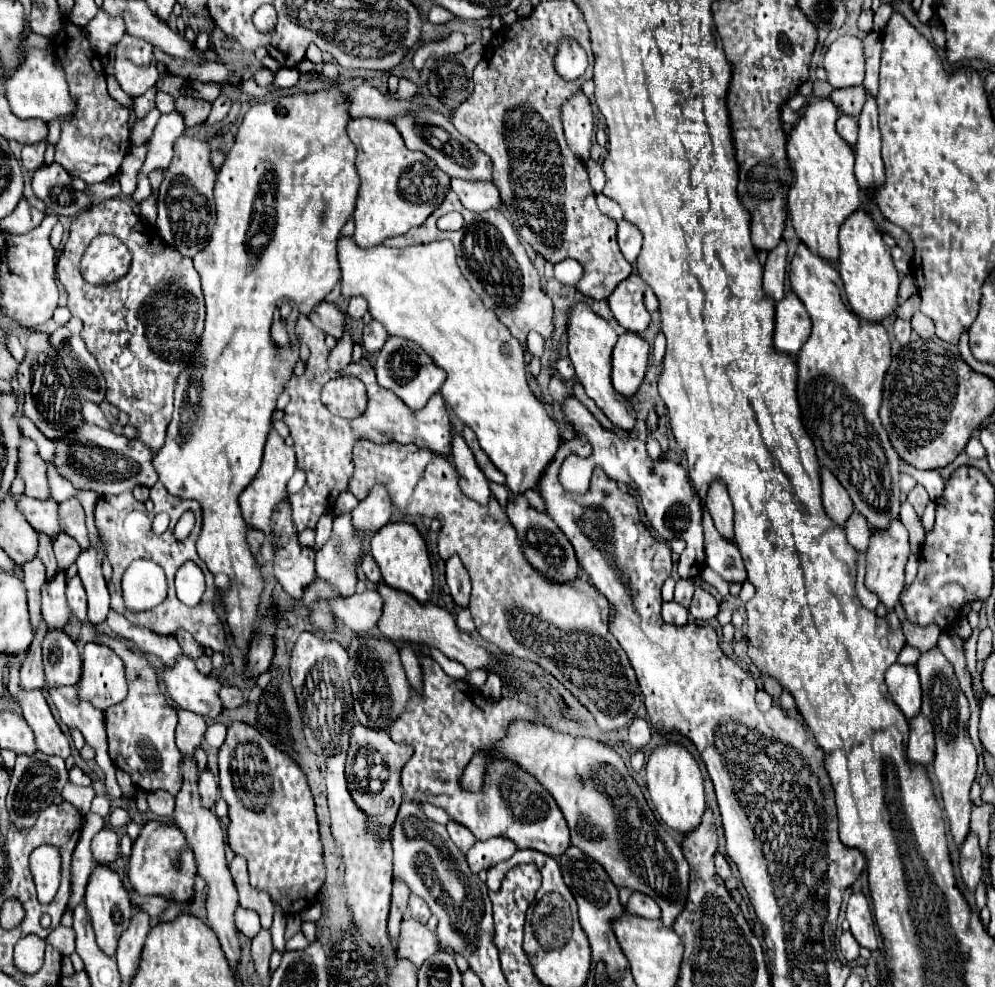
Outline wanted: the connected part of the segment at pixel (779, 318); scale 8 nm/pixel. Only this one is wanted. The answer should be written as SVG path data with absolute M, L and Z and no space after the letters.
M795 293L785 295L775 309L775 347L783 353L795 355L811 331L809 313Z

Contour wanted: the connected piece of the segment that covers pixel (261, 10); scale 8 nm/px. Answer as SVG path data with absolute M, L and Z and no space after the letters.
M261 5L253 15L253 22L259 31L269 31L275 27L277 23L277 13L273 5Z

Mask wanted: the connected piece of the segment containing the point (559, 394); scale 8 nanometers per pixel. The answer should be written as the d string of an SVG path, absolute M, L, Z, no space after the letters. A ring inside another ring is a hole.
M553 375L551 377L551 383L549 383L549 393L551 393L551 397L553 397L553 401L555 403L559 403L561 407L563 407L563 401L565 401L565 397L571 397L573 395L573 391L567 387L567 383L561 379L561 375Z

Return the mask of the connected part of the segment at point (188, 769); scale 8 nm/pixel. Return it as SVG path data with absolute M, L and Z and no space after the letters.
M183 759L181 767L183 767L183 787L181 787L179 795L175 797L173 819L183 829L183 833L187 835L187 841L195 851L199 875L207 881L207 893L209 893L209 897L207 897L207 919L209 919L209 927L217 933L219 943L221 943L221 947L227 955L229 965L239 967L239 963L241 963L241 941L237 937L237 927L235 927L235 919L233 919L233 913L239 907L239 895L237 895L237 889L231 881L229 867L227 867L227 861L225 861L223 829L221 829L219 819L211 813L211 809L205 809L199 803L197 763L191 761L191 759Z

